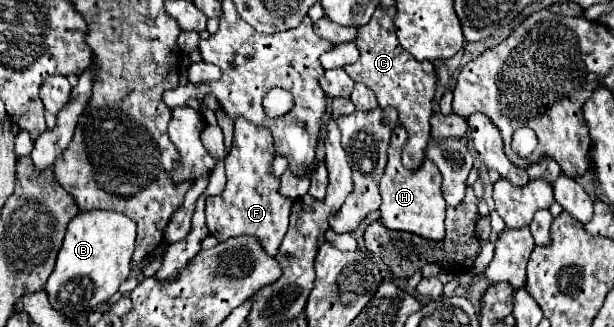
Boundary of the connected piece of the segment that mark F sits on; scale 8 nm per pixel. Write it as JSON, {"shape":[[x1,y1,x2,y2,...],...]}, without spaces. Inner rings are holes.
{"shape":[[239,117,235,121,235,137,233,147,225,157,227,169,227,185,221,195,207,197,207,227,209,233,219,241,227,241,237,235,253,235,261,241,263,251,269,257,275,257,279,245,287,233,291,201,279,195,279,179,271,173,273,161,273,137,267,129,251,125,247,119]]}

